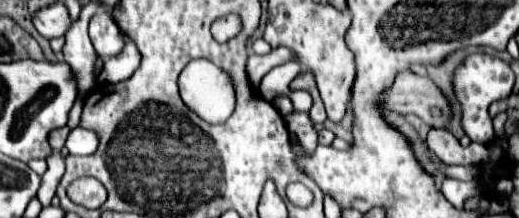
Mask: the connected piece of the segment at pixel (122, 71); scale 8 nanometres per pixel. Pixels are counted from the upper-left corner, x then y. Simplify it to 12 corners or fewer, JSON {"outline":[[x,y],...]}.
{"outline":[[124,36],[120,56],[104,62],[100,84],[130,78],[140,64],[140,52]]}

